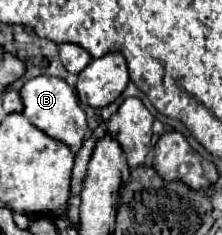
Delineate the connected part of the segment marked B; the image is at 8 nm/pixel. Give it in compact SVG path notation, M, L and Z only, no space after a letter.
M38 75L34 79L28 79L20 89L20 97L22 97L22 105L24 105L22 113L28 117L28 121L32 125L36 125L46 135L66 143L74 153L78 153L78 149L84 141L84 133L88 129L86 113L80 107L74 89L64 79L50 77L50 75Z

